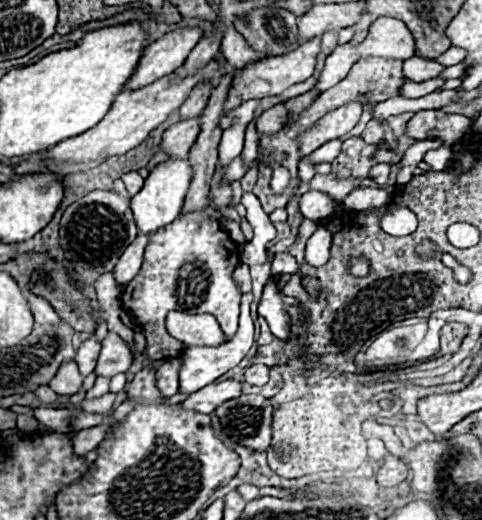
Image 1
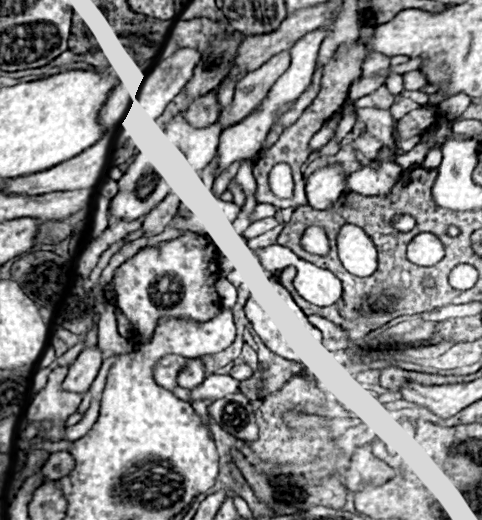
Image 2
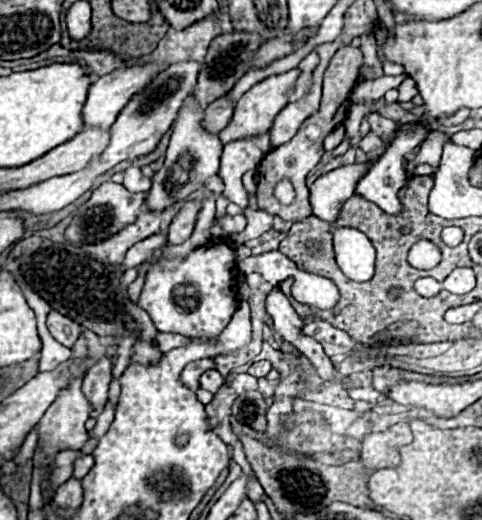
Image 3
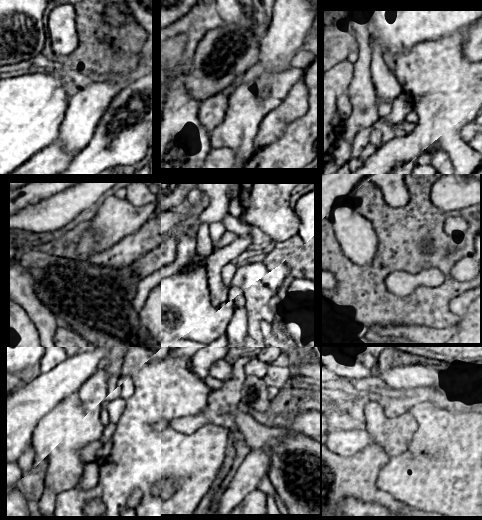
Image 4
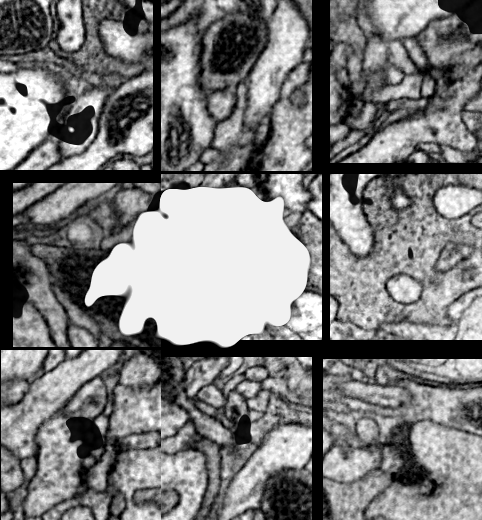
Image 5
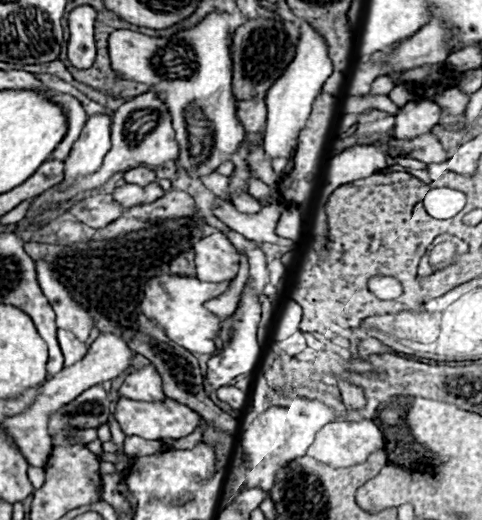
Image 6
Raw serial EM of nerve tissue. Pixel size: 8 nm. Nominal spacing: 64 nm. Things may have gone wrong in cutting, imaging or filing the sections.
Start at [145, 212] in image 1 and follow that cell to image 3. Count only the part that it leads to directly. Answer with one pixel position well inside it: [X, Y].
[193, 155]

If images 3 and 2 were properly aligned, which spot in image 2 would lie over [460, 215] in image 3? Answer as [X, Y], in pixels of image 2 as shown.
[460, 211]

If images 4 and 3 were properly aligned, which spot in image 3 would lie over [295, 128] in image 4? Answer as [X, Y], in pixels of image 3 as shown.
[307, 127]

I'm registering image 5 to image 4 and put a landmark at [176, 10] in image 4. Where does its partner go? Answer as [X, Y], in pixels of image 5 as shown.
[178, 7]

